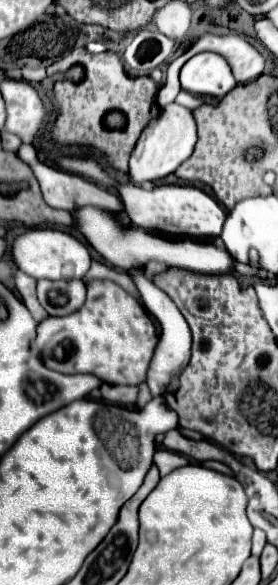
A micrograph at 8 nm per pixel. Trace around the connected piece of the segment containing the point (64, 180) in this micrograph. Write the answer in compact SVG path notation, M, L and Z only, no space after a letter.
M23 144L21 150L17 152L17 156L31 166L31 170L33 170L33 174L35 174L39 186L41 186L43 200L47 202L47 206L51 206L55 210L67 210L67 212L75 212L75 210L79 210L83 206L97 206L97 208L105 208L105 210L111 210L111 212L123 210L123 204L121 204L117 194L111 194L111 192L99 188L97 184L93 184L93 182L89 182L89 180L85 180L81 176L67 174L67 172L61 172L61 170L55 170L55 168L49 168L45 164L41 164L37 160L37 152L35 152L35 148L31 144Z

